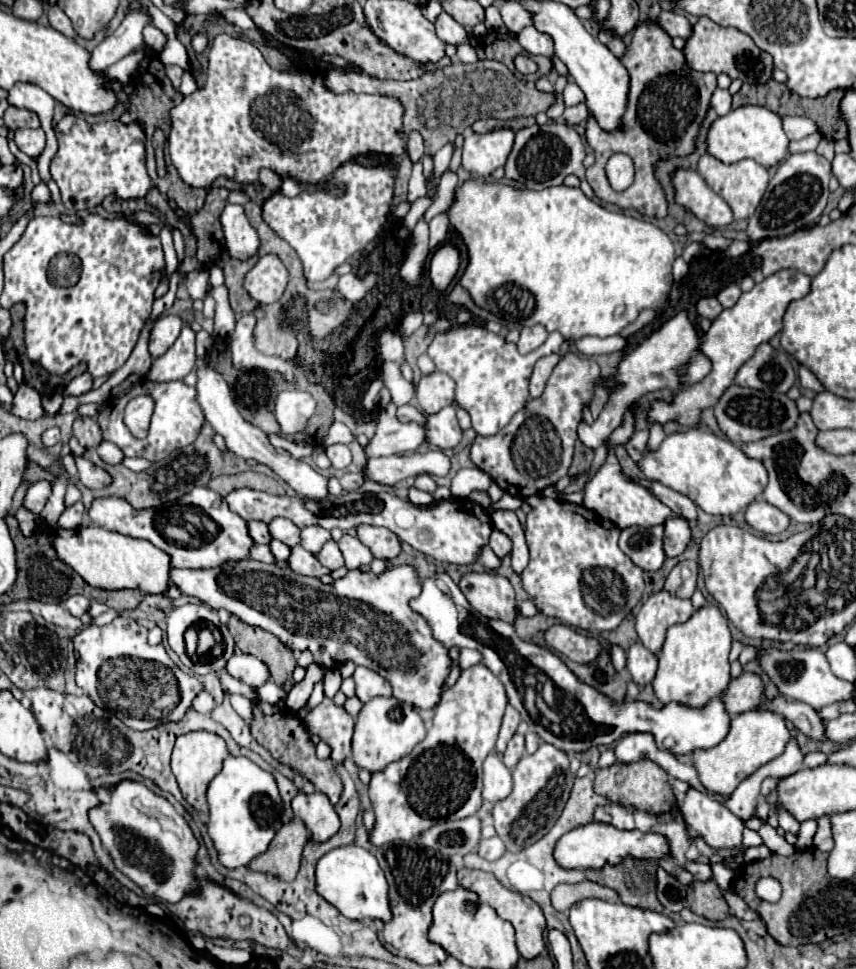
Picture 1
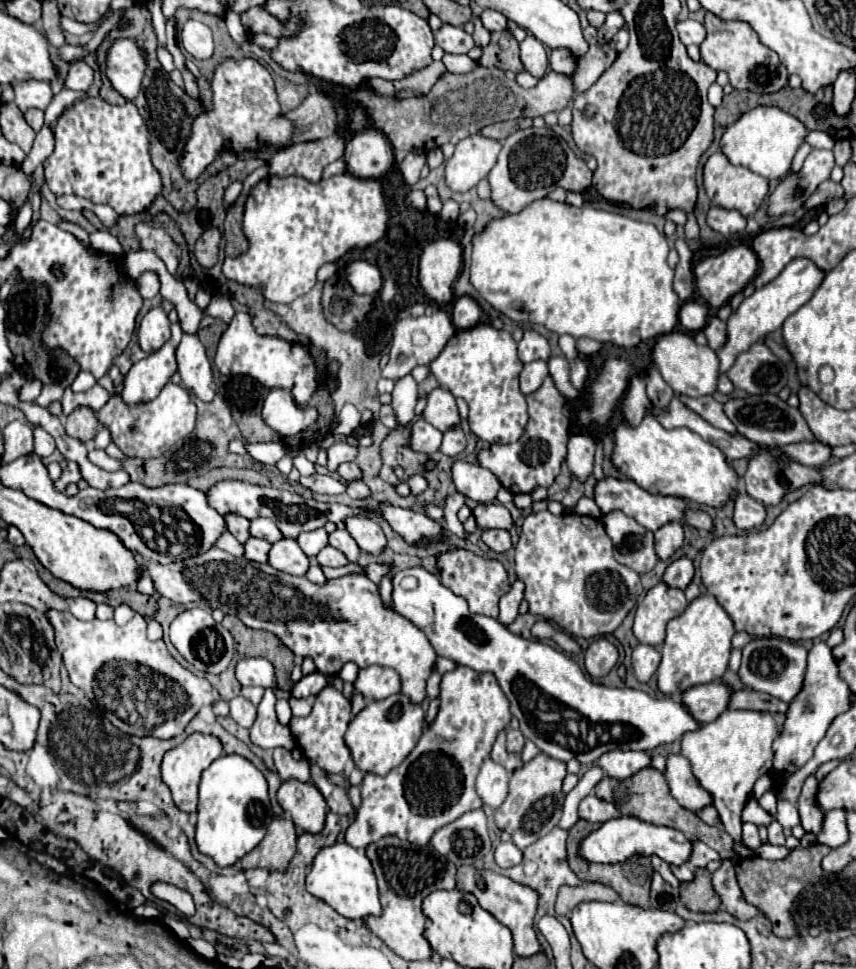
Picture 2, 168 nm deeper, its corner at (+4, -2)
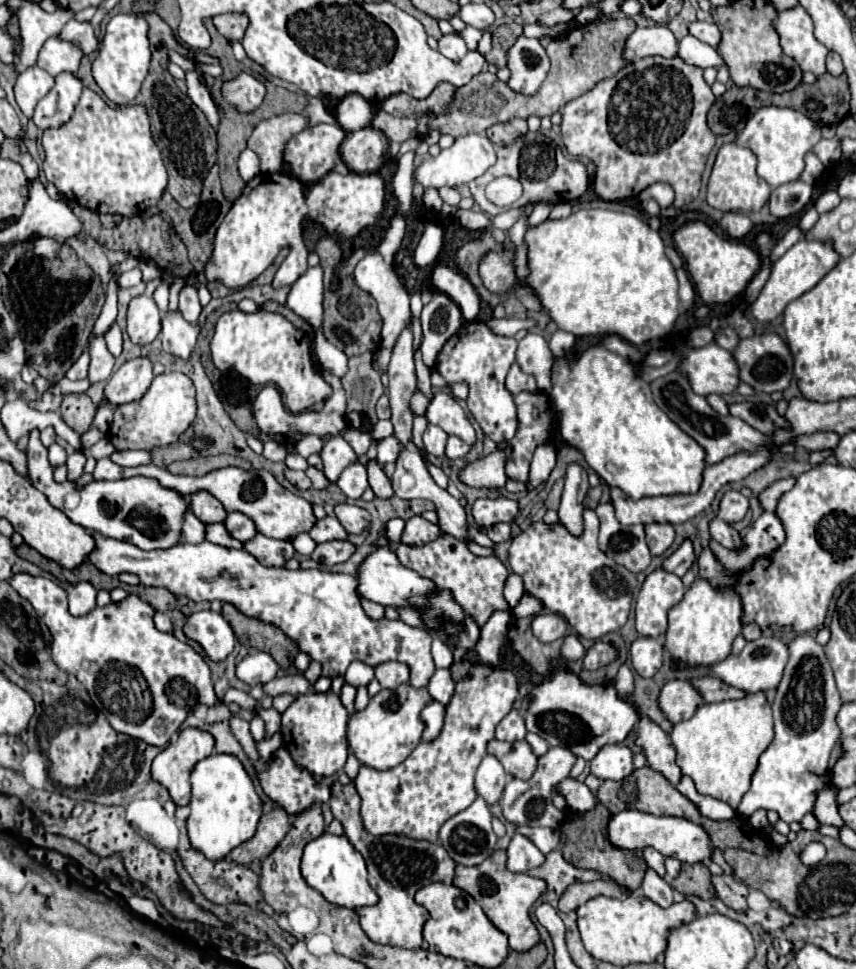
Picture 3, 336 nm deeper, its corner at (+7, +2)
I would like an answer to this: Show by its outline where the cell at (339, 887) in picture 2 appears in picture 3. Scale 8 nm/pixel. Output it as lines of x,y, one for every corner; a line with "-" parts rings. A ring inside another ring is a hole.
324,832
322,836
310,840
304,846
300,868
302,868
302,876
306,884
318,890
332,904
358,910
362,906
372,906
378,902
376,892
368,884
366,862
362,860
362,854
346,840
346,836

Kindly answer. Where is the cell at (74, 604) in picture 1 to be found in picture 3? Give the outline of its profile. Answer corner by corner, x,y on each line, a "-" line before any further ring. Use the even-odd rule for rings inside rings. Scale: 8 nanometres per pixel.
78,582
68,588
68,604
72,616
84,616
96,608
96,590
90,582

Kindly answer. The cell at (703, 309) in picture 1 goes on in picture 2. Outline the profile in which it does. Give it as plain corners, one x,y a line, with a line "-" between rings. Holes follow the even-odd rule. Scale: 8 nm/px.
715,314
709,316
707,326
705,326
703,332
705,332
705,336
707,336
707,340
709,340
709,346
711,346
713,350
717,350
717,348
723,346
723,342
725,342
725,322
719,320

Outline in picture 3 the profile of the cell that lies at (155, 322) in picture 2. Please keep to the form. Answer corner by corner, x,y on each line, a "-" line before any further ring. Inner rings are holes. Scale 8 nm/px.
136,296
128,304
128,336
134,344
150,344
160,332
160,312
152,298

